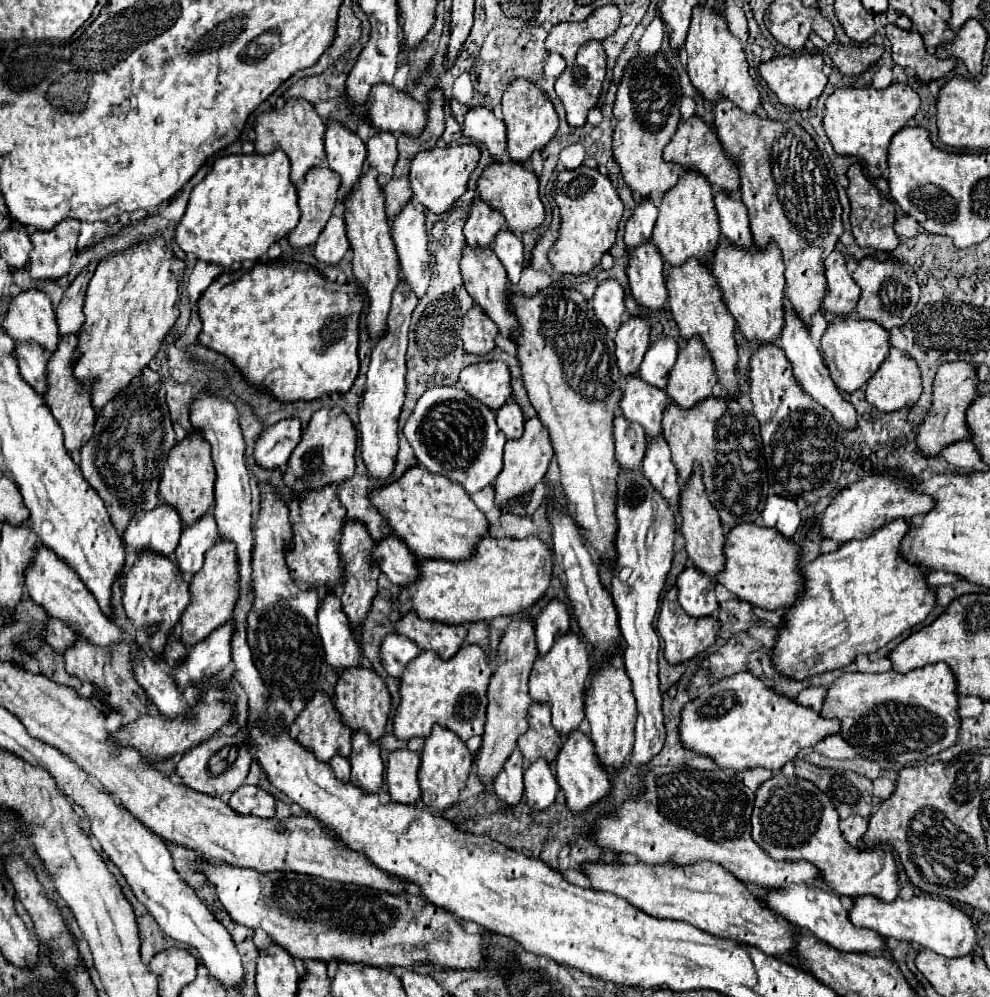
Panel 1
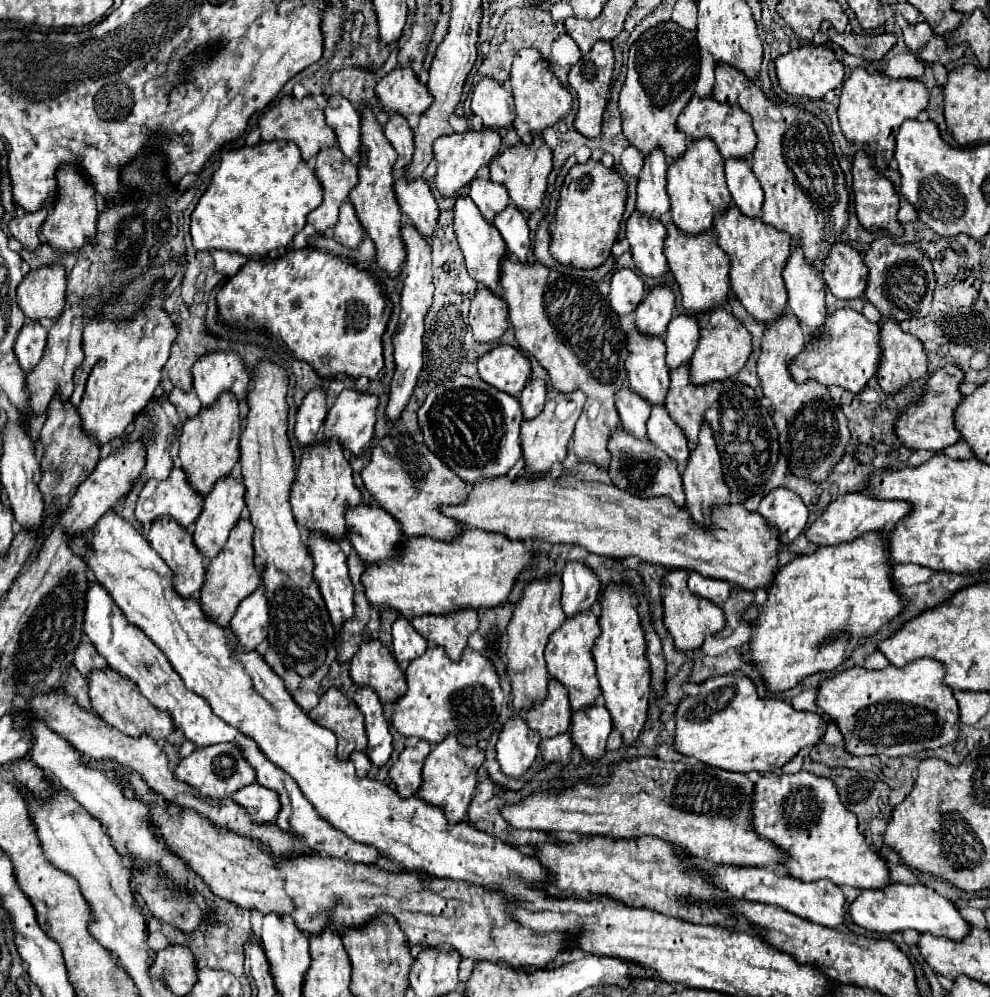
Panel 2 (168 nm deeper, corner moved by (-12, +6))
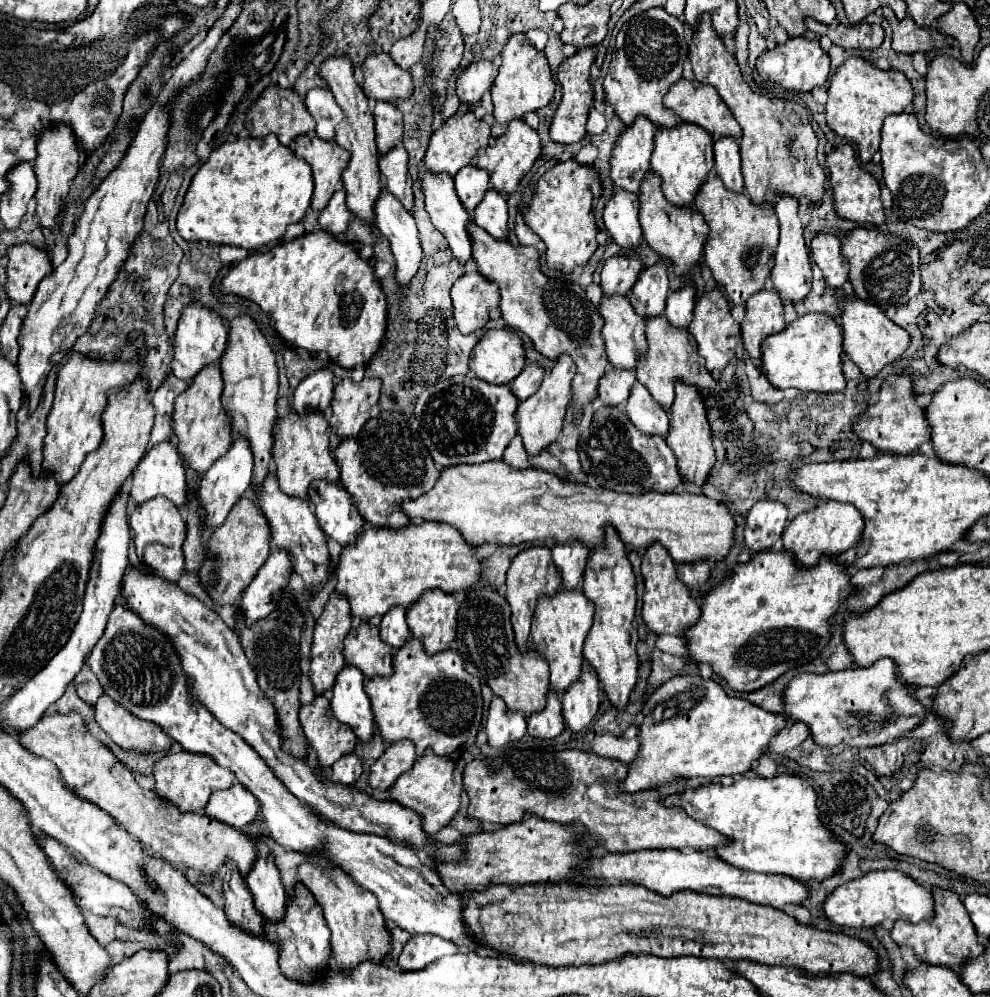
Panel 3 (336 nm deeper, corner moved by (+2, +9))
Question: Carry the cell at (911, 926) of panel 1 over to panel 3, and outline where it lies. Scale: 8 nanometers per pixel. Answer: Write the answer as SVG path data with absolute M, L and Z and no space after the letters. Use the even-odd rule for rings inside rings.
M872 871L860 879L848 881L836 887L824 901L824 915L840 927L876 927L882 921L910 921L918 923L932 917L932 893L916 885L908 875L900 871Z

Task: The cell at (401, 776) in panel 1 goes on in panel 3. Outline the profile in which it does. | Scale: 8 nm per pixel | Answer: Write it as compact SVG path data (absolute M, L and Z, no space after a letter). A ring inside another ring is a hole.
M404 739L398 743L392 743L372 765L372 773L370 773L370 785L374 789L380 791L388 791L396 779L406 773L408 769L412 769L416 761L416 753L414 753L414 745L412 741Z

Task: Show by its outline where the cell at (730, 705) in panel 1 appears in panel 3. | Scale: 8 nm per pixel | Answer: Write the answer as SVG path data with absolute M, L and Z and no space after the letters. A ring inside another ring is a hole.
M676 675L656 687L646 699L642 715L644 719L638 725L640 747L628 763L626 779L620 783L626 793L664 787L676 777L742 775L754 759L764 755L772 735L786 725L786 717L768 713L746 699L728 697L716 681L690 675Z

